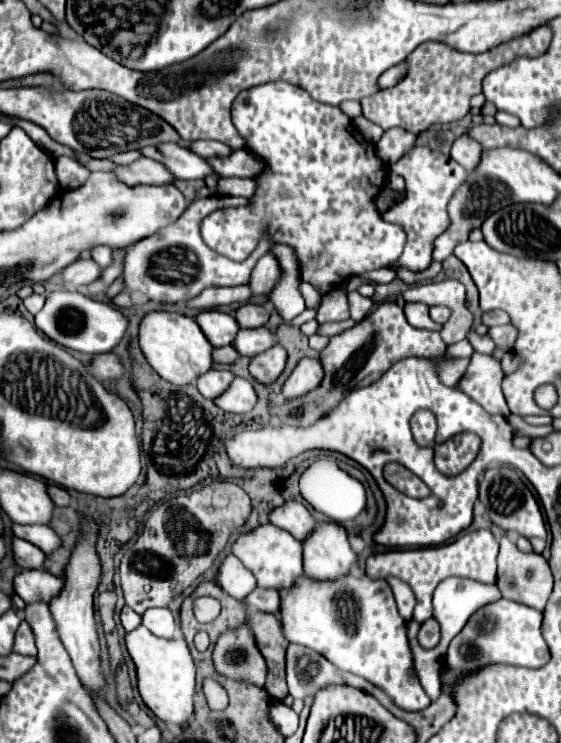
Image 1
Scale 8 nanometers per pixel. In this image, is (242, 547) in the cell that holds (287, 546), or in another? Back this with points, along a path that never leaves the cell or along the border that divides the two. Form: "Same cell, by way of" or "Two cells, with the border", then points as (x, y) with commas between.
Same cell, by way of (281, 548)

